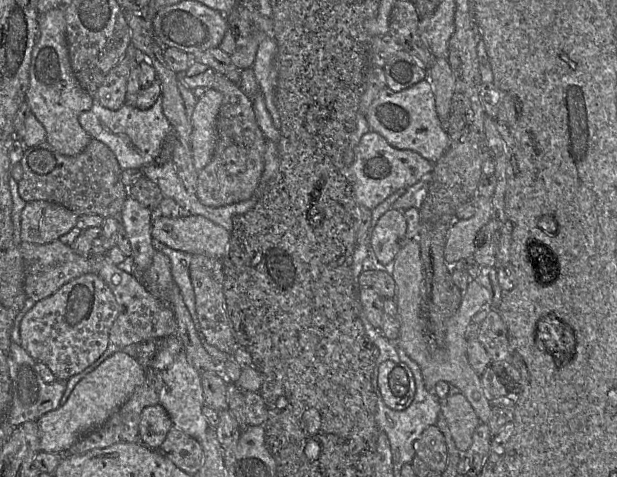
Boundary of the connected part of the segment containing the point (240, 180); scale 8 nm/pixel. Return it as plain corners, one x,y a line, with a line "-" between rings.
214,73
211,88
223,96
217,118
217,142
210,162
199,171
196,195
208,207
222,207
249,200
254,195
265,167
267,139
257,123
253,102
238,84

